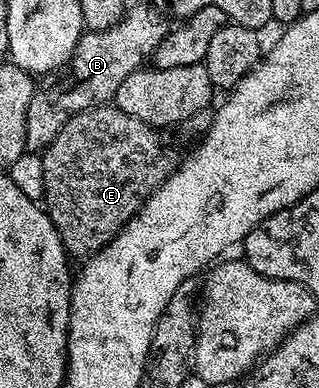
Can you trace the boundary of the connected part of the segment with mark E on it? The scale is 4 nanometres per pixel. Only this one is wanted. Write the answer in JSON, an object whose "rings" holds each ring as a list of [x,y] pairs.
{"rings":[[[98,106],[96,108],[88,108],[79,114],[75,114],[65,123],[60,130],[55,134],[55,138],[50,144],[40,153],[41,161],[43,162],[43,207],[48,212],[51,222],[55,226],[55,230],[59,234],[59,238],[63,242],[66,253],[70,257],[88,258],[94,252],[98,252],[103,246],[107,246],[107,242],[111,242],[111,238],[115,238],[115,234],[130,218],[137,213],[141,203],[148,198],[152,192],[164,182],[169,173],[175,167],[175,160],[169,157],[169,152],[165,148],[161,148],[162,133],[154,128],[151,124],[139,122],[139,118],[131,118],[131,114],[123,114],[123,110],[119,110],[116,106]]]}

